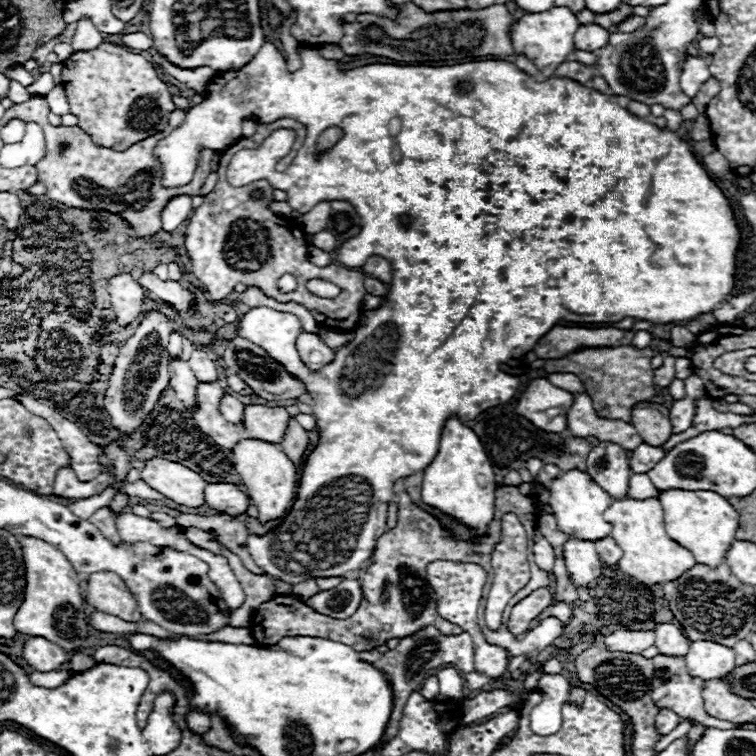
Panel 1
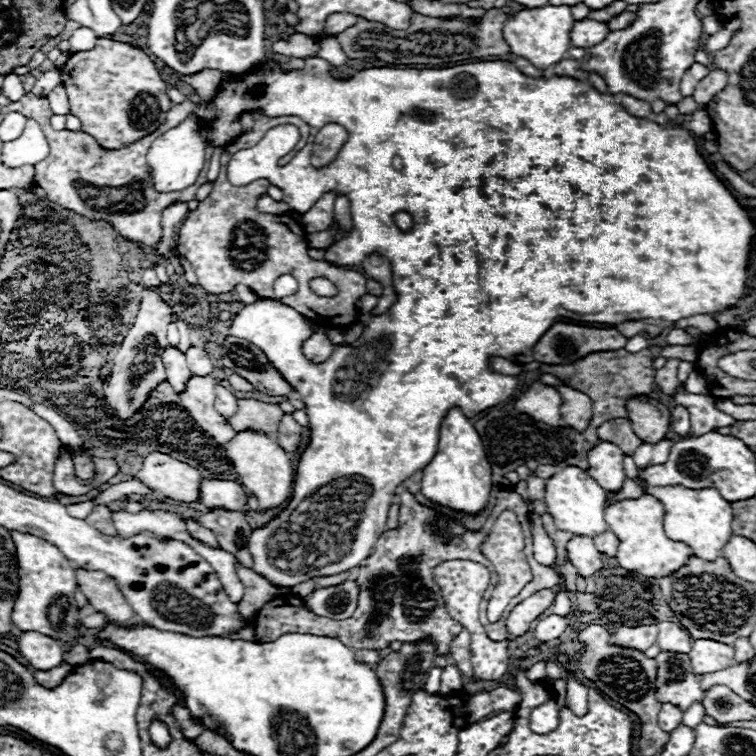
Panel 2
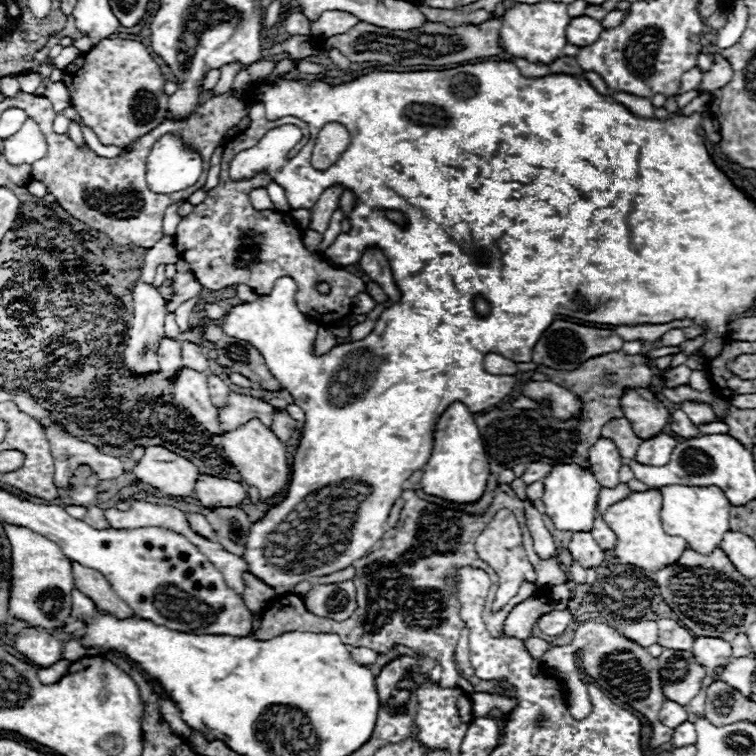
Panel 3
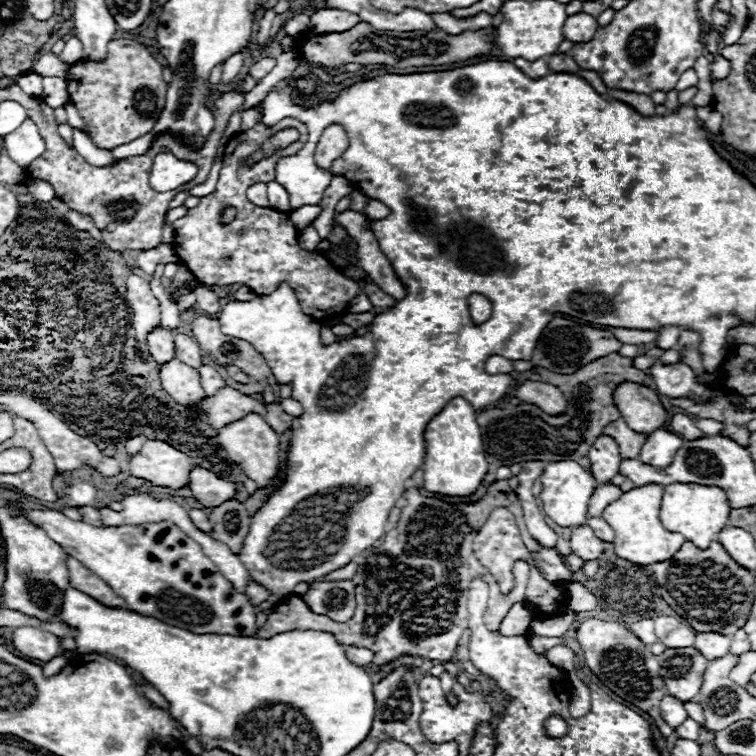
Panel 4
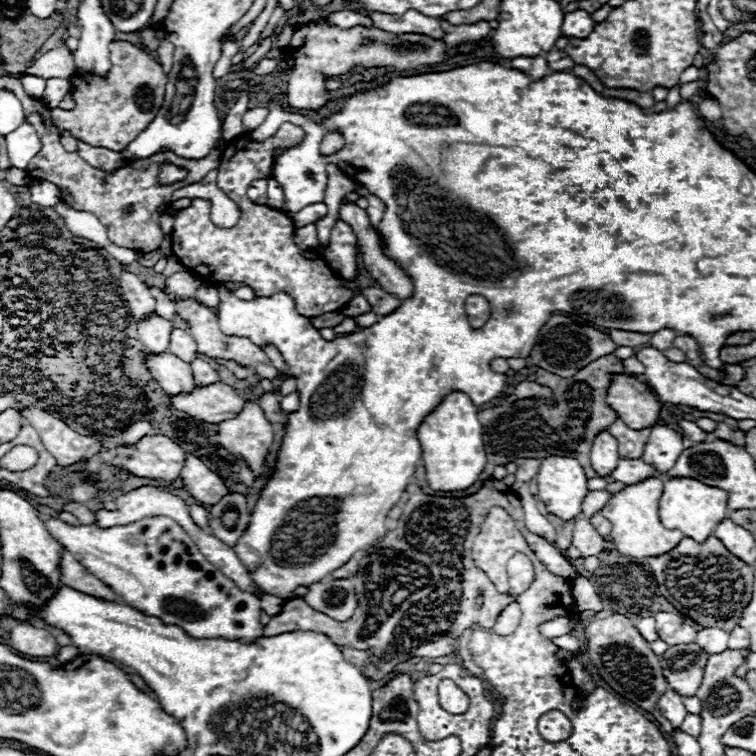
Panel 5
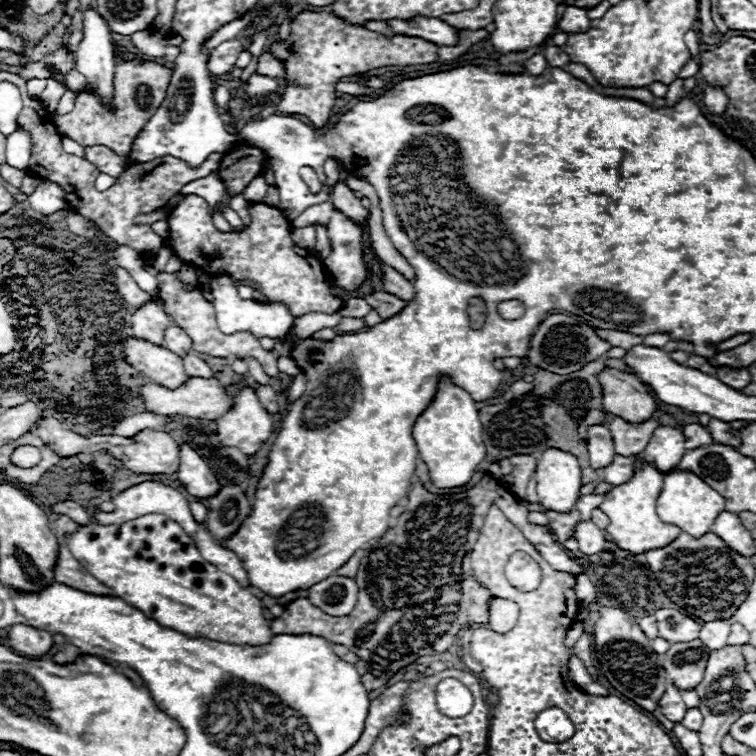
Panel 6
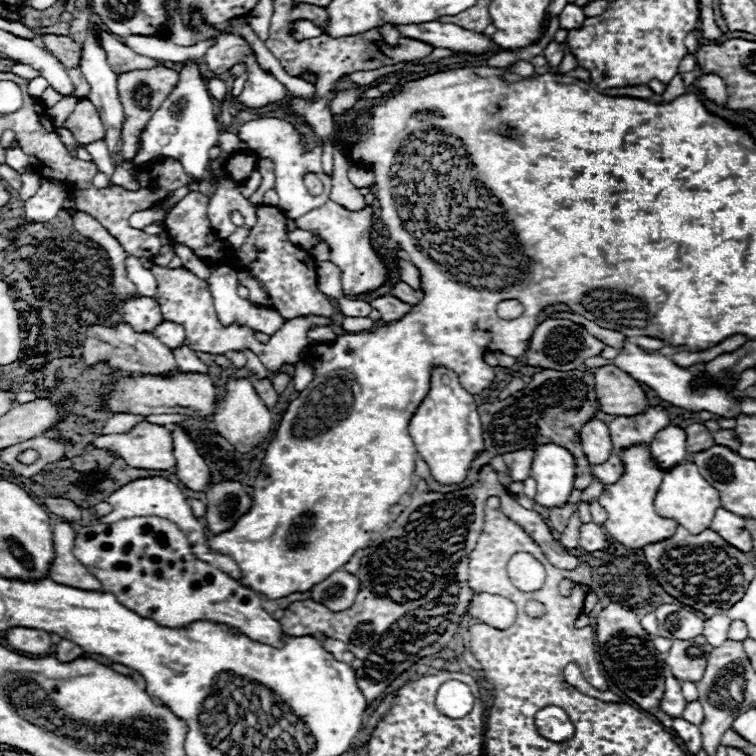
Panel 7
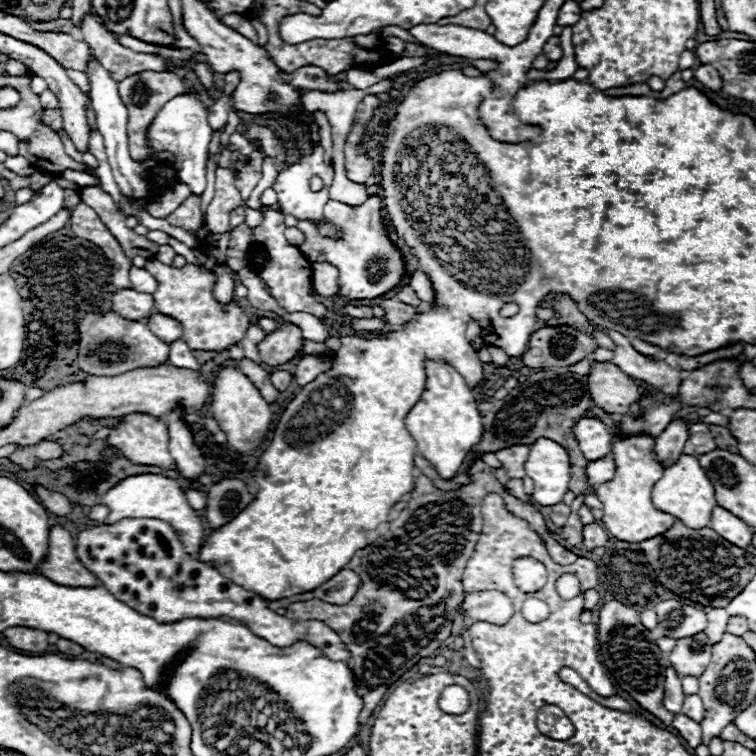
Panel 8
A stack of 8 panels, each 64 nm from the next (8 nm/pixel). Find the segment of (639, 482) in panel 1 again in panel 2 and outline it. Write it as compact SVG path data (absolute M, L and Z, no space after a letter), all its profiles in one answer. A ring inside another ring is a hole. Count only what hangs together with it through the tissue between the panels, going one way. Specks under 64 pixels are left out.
M636 478L636 480L626 480L624 482L624 488L618 492L618 494L612 494L612 492L608 492L608 502L614 502L614 500L624 500L624 498L640 498L640 496L644 496L646 494L646 490L638 484L638 480L642 482L642 484L646 484L646 480L642 480L642 478Z

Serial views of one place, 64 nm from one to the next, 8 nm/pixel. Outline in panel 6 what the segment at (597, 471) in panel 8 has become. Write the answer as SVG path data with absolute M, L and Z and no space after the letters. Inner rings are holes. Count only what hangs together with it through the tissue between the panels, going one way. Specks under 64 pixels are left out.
M616 456L614 462L602 470L602 480L610 482L614 486L618 484L626 484L636 472L636 462L632 458L624 458L624 456Z

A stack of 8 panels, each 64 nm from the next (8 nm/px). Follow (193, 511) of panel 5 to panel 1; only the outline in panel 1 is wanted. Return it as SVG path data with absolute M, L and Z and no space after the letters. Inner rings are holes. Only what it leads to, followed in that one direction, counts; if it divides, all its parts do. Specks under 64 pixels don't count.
M188 528L188 530L184 530L184 534L186 534L186 538L188 538L192 544L196 544L198 548L204 548L204 550L208 550L208 552L212 552L212 554L220 554L220 544L216 542L216 538L214 538L210 532L206 532L206 530L196 530L196 528Z

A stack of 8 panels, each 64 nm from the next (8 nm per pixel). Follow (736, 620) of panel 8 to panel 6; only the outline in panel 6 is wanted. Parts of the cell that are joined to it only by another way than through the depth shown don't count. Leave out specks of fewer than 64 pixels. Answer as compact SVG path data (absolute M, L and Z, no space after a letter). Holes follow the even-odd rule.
M732 624L732 630L730 630L730 636L728 636L728 644L730 646L742 646L742 644L748 644L750 642L750 636L748 636L748 630L742 626L742 624Z

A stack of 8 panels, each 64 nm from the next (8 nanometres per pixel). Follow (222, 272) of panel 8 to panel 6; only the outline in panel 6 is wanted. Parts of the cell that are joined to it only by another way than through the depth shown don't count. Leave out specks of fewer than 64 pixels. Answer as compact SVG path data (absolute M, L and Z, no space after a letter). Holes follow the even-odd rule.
M196 270L198 280L206 280L212 286L214 292L214 308L216 308L216 320L218 328L224 334L236 334L236 332L250 332L256 338L268 336L272 340L284 340L290 330L294 328L296 316L290 314L288 306L282 302L258 302L258 300L242 300L236 292L236 282L224 274L212 278L200 270Z

